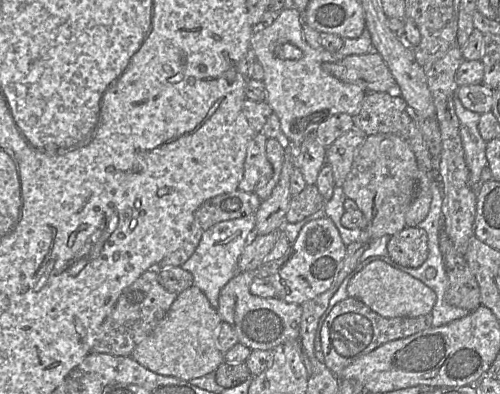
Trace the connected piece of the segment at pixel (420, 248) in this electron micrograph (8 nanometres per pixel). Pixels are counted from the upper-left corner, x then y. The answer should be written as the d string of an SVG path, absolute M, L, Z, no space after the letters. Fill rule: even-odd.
M405 227L390 237L387 255L402 266L420 267L429 255L427 232L419 227Z

